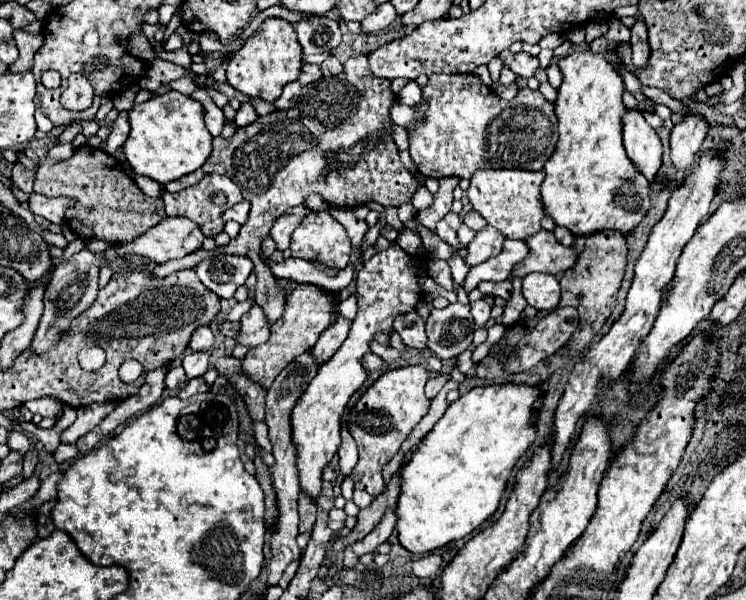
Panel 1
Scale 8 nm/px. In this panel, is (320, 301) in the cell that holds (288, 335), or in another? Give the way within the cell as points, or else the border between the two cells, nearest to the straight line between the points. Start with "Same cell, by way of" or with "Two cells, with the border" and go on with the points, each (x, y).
Same cell, by way of (294, 327), (305, 312)

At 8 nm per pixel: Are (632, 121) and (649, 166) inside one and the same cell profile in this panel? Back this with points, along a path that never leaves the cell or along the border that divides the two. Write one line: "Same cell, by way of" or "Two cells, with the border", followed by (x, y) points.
Same cell, by way of (634, 131), (646, 159)

